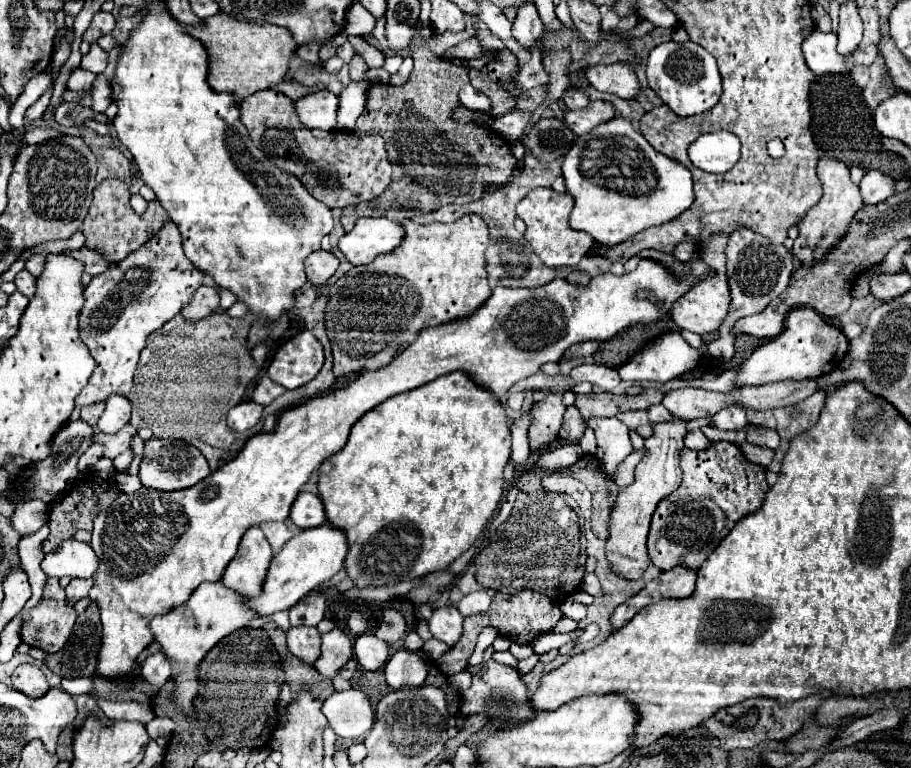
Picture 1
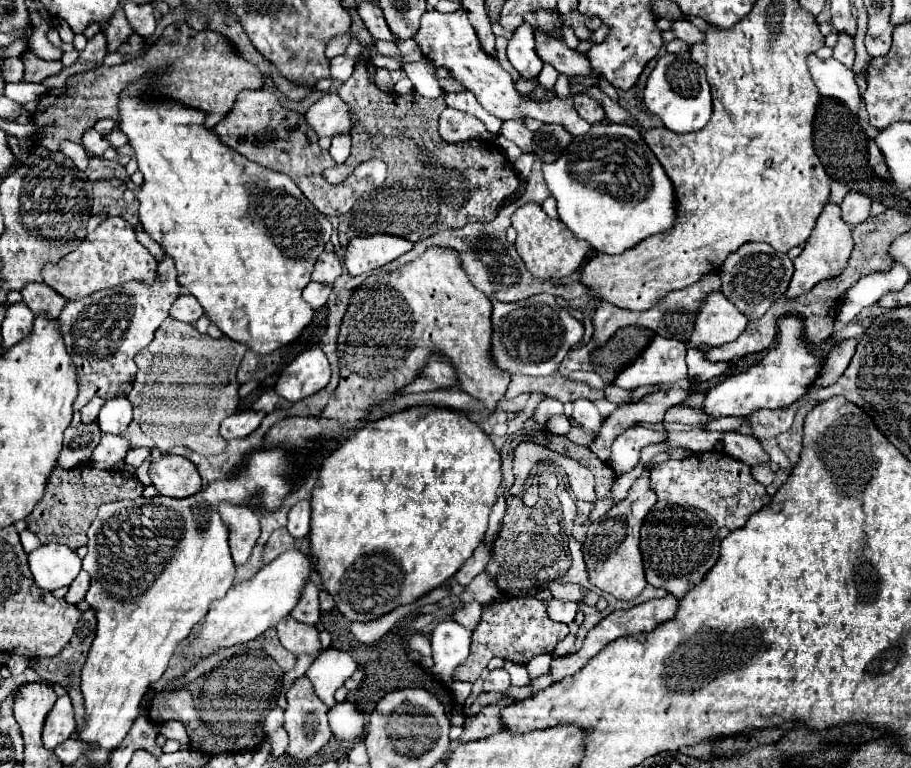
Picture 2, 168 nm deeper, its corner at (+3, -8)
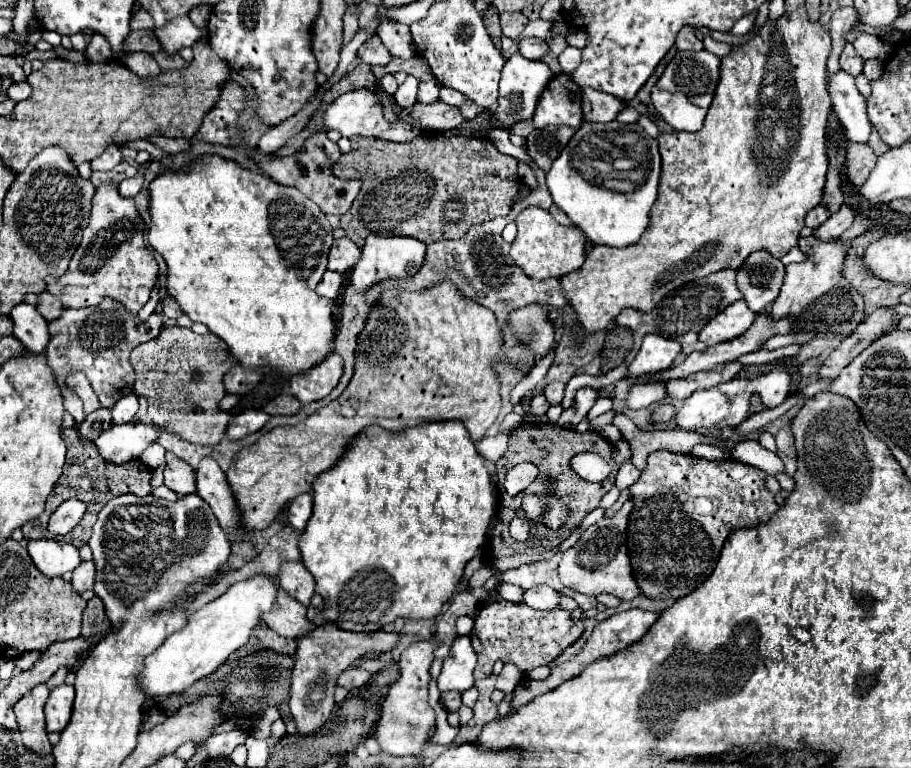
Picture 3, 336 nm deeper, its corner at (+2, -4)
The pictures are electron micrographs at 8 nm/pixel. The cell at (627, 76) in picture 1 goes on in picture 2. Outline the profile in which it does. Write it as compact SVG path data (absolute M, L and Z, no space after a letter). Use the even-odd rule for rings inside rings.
M537 33L535 41L537 41L537 55L545 63L551 63L559 73L567 77L589 77L591 65L585 53L569 49L563 41L557 41L545 33Z

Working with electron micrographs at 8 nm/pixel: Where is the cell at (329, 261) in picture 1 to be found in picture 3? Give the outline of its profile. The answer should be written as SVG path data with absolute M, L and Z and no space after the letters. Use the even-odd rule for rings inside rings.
M348 237L334 239L330 255L328 255L328 269L336 273L346 273L358 263L360 255L362 255L360 249Z

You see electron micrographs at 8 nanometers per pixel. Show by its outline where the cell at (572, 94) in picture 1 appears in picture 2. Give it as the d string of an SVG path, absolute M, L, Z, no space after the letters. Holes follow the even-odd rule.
M583 93L573 95L573 107L589 123L599 123L605 117L603 107L599 103L595 103L593 99L589 99L587 95L583 95Z

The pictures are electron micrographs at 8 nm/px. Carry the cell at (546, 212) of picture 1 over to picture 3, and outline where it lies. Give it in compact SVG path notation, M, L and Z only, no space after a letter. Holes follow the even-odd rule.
M528 207L516 217L518 235L512 243L510 257L514 263L532 279L560 279L570 271L576 271L584 265L586 259L586 239L584 233L578 227L564 227L554 221L554 217L540 209L540 207Z

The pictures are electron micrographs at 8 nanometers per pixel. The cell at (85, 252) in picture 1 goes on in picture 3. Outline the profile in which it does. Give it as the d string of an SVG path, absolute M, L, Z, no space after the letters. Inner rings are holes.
M104 183L92 197L90 223L84 229L80 247L76 249L68 271L54 279L46 277L46 291L52 293L64 307L96 307L102 299L110 297L120 301L130 315L136 315L156 285L158 263L152 251L144 245L146 223L138 215L132 197L122 197L116 183Z

